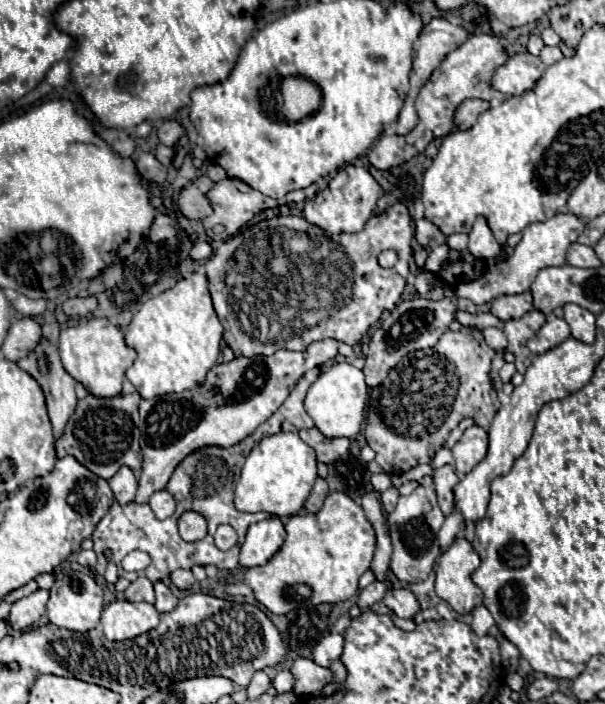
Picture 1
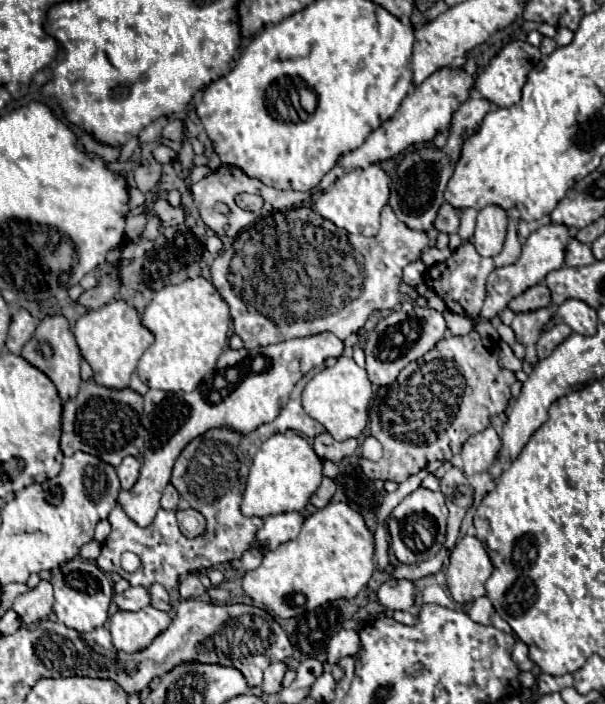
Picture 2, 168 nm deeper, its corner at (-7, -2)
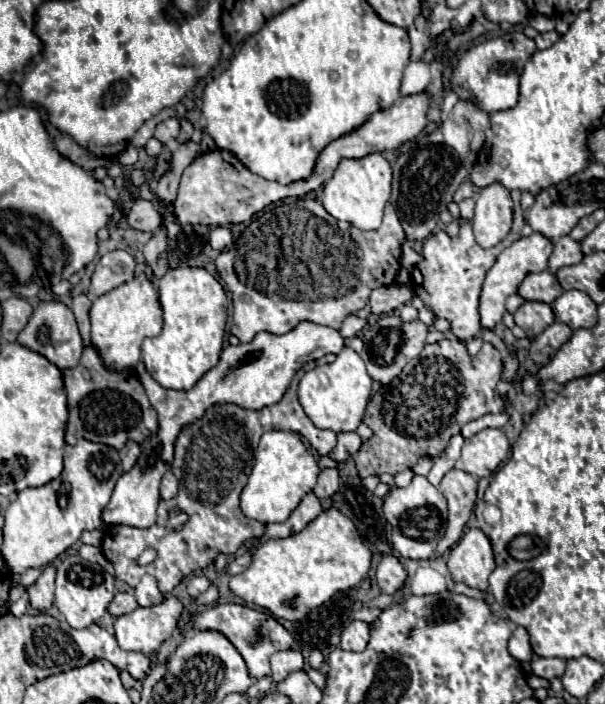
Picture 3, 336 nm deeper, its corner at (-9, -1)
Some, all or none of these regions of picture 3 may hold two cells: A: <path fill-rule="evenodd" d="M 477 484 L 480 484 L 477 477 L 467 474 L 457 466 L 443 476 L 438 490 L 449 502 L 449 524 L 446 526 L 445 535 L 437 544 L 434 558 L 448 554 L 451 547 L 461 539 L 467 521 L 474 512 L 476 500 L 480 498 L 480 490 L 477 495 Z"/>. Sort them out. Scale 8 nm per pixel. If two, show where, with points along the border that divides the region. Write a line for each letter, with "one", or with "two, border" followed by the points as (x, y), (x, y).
A: one

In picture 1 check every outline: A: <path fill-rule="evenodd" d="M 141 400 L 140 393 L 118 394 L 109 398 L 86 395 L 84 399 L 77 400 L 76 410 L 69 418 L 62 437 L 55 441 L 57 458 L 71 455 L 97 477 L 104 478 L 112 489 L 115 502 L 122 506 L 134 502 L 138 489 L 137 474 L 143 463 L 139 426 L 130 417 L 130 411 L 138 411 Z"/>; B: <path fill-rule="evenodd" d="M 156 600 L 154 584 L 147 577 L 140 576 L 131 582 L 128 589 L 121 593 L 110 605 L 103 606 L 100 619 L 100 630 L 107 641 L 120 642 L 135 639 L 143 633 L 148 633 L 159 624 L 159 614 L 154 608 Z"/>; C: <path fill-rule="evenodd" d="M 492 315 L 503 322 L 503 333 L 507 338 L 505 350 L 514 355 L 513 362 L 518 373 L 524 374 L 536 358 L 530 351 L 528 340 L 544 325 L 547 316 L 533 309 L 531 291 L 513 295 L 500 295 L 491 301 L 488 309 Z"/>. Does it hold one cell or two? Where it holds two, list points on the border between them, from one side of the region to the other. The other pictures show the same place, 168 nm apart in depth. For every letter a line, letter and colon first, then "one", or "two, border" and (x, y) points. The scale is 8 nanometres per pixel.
A: two, border (137, 473), (125, 465), (107, 480)
B: two, border (121, 596), (128, 600), (144, 601), (152, 604)
C: two, border (533, 309), (528, 310), (518, 318), (511, 318), (503, 322)

